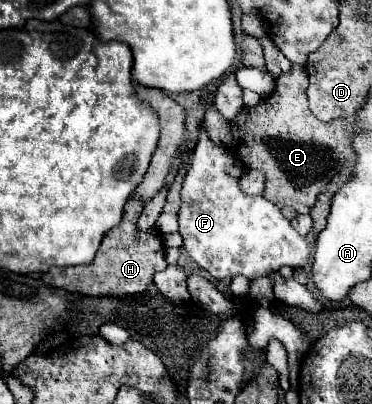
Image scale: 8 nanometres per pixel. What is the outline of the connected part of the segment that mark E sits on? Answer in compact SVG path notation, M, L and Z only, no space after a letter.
M293 65L289 73L281 75L275 81L273 95L269 95L267 99L261 99L259 105L255 105L251 109L241 109L239 115L231 121L231 135L233 135L231 153L235 157L239 157L247 169L259 169L265 175L267 191L263 193L263 197L269 199L271 203L275 203L277 207L289 205L289 207L297 209L297 213L303 213L303 215L311 211L317 195L327 185L329 177L339 173L341 163L347 163L349 171L351 171L351 159L353 159L351 137L349 137L351 129L347 127L347 123L343 119L329 121L329 123L315 119L307 105L307 95L305 95L307 85L309 85L309 79L305 75L305 69Z

